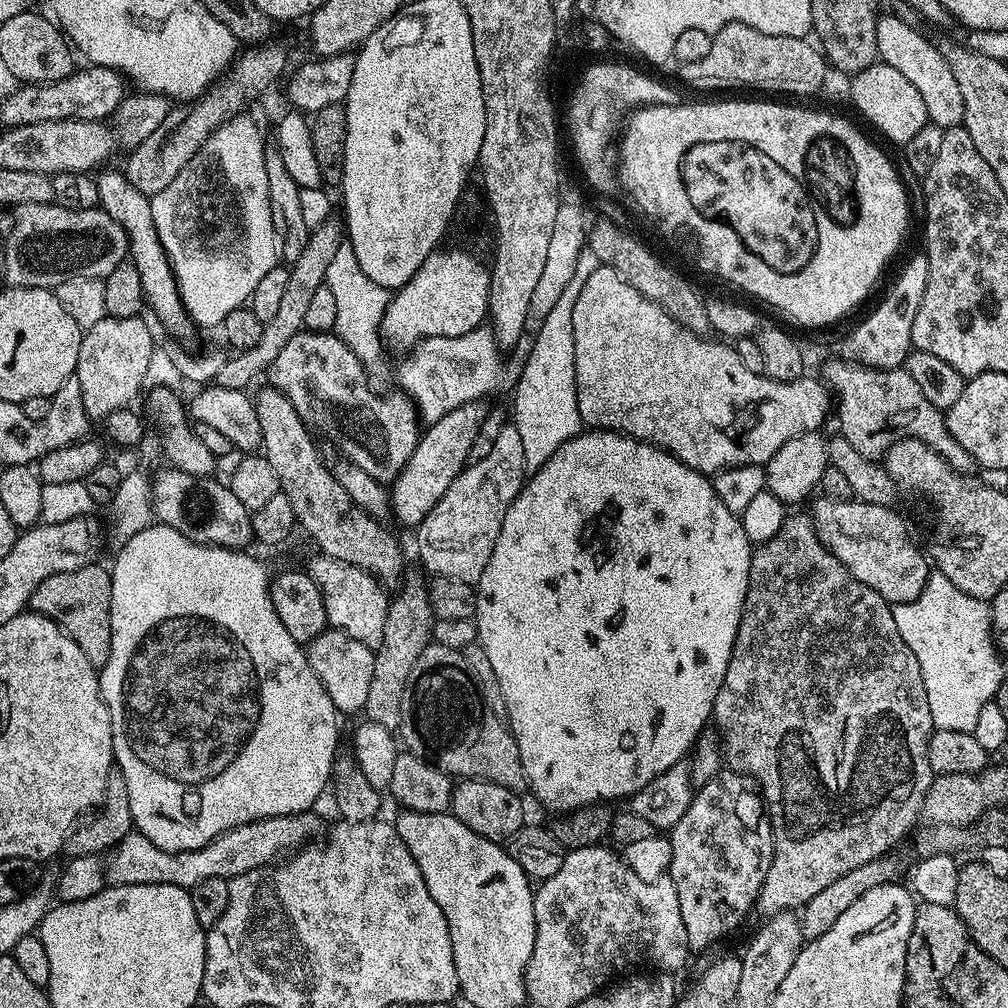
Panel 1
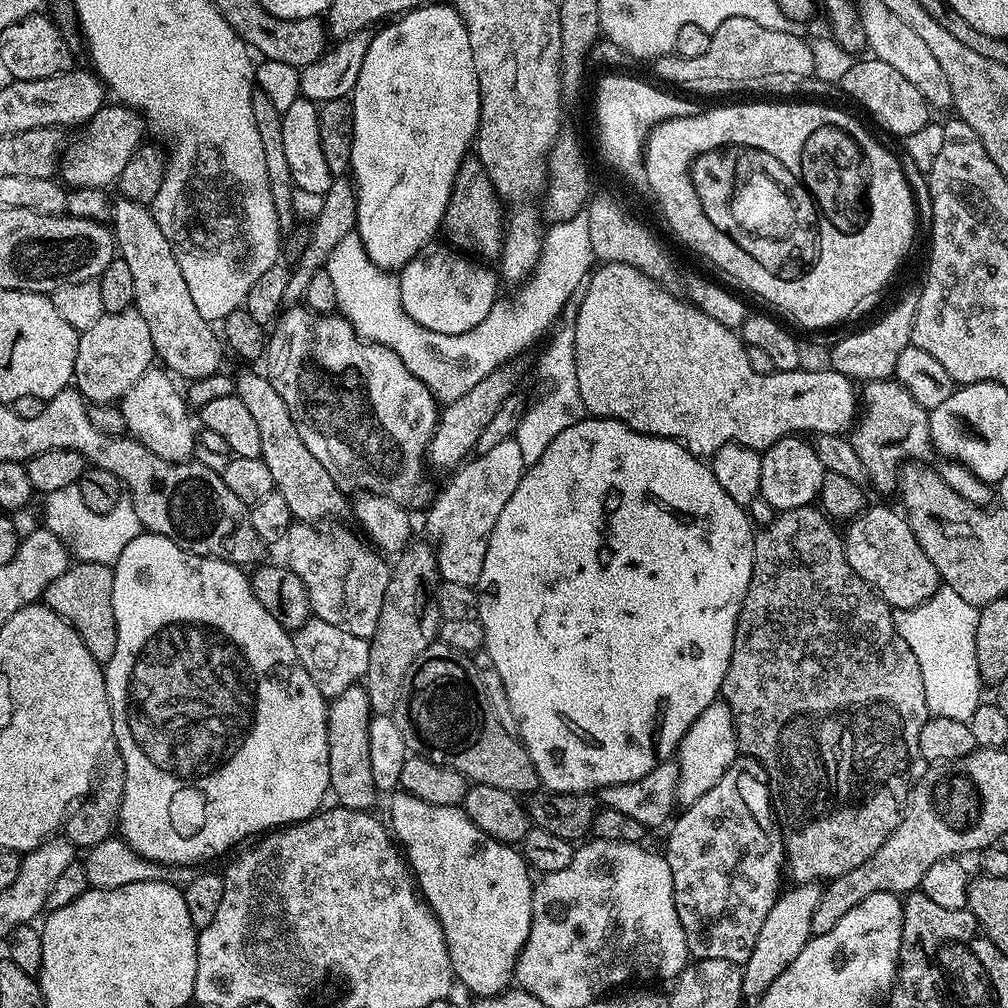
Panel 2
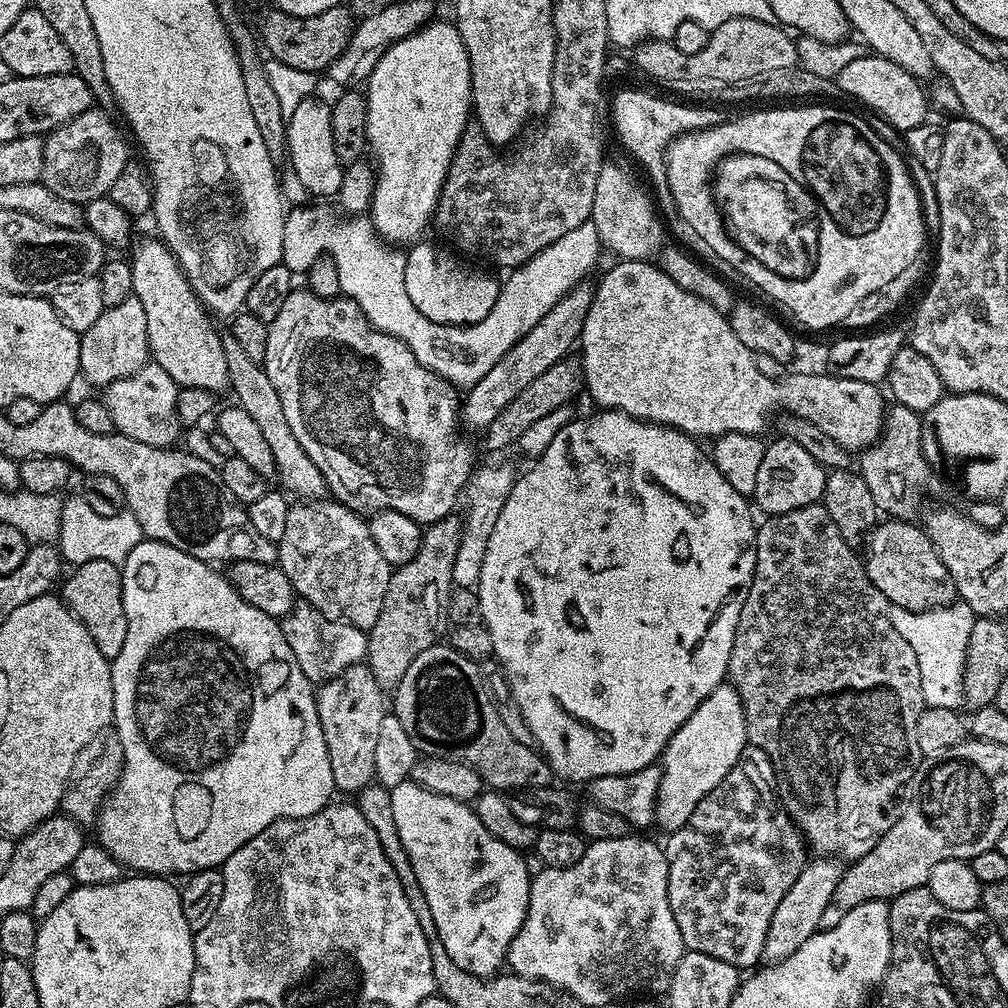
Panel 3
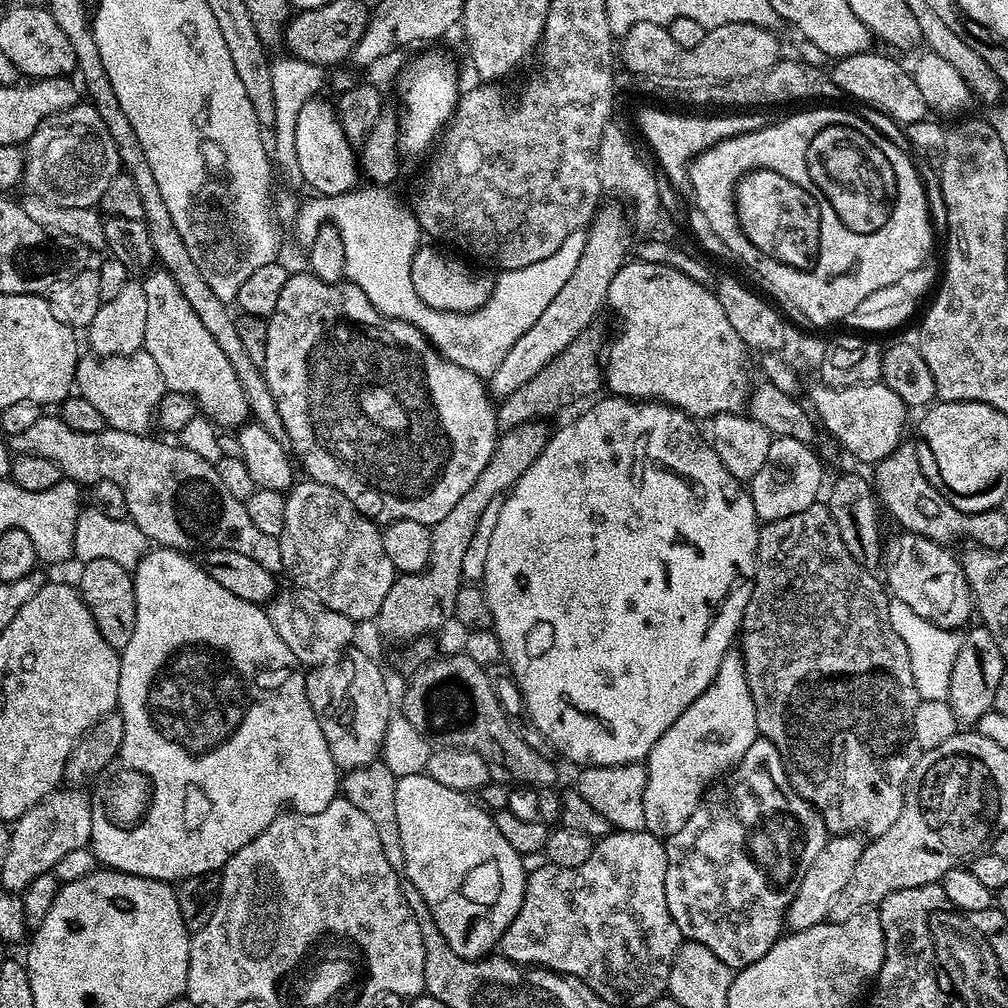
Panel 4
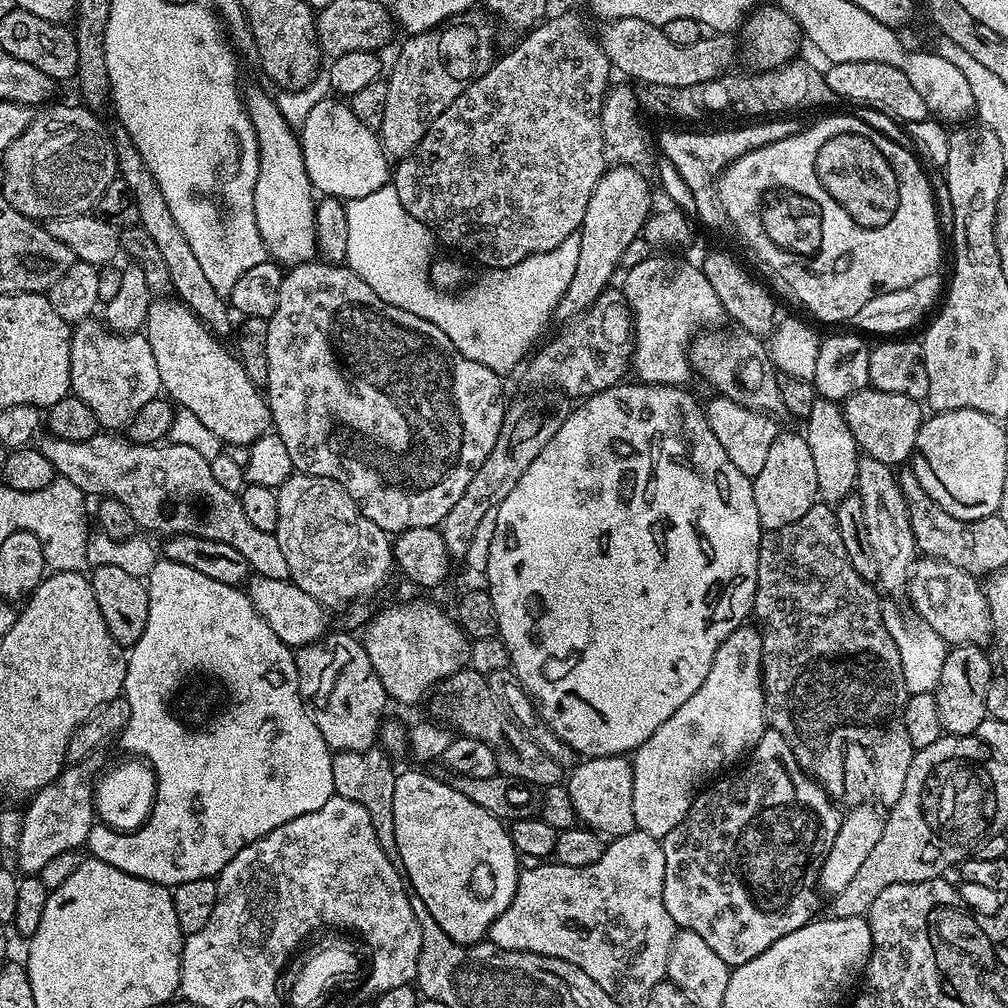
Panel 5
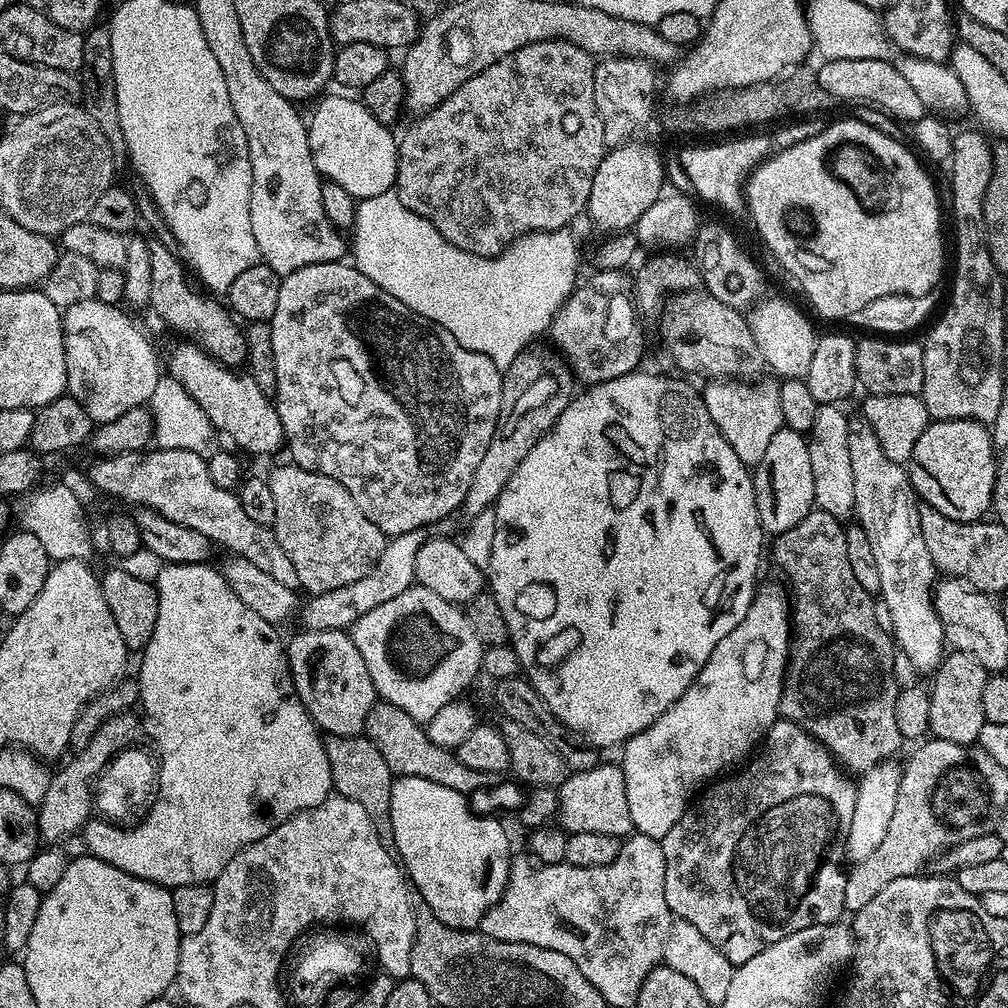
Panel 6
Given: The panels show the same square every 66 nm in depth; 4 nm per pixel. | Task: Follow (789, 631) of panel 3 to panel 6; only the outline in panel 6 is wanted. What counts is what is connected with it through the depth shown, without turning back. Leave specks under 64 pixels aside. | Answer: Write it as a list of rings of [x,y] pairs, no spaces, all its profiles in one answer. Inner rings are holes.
[[[813,507],[812,512],[806,514],[806,518],[802,518],[802,522],[798,522],[798,526],[790,526],[790,530],[779,533],[773,540],[776,541],[772,544],[772,560],[776,563],[777,570],[788,579],[790,619],[794,629],[788,670],[784,673],[784,689],[780,699],[779,715],[783,719],[794,721],[800,728],[806,729],[815,740],[819,740],[832,753],[836,763],[847,769],[849,773],[863,774],[869,772],[874,765],[891,761],[895,757],[892,755],[899,750],[900,744],[902,745],[902,737],[898,730],[898,718],[894,718],[894,702],[898,698],[900,688],[898,687],[896,672],[892,669],[897,653],[893,637],[890,635],[889,629],[882,623],[882,616],[878,611],[878,604],[873,593],[862,590],[858,577],[850,567],[850,557],[846,554],[846,528],[841,519],[824,512],[818,507]]]

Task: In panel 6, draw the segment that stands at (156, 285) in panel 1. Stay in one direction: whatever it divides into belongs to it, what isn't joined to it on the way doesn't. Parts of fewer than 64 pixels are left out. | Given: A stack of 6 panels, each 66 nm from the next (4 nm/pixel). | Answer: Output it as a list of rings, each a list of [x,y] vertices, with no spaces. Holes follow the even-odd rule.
[[[180,343],[184,344],[173,346],[168,364],[166,360],[167,375],[173,376],[184,387],[186,394],[190,394],[190,398],[194,398],[194,402],[198,402],[198,406],[206,410],[206,418],[210,418],[212,427],[223,435],[225,432],[237,444],[235,447],[241,453],[264,456],[267,452],[278,451],[279,448],[281,451],[286,444],[282,418],[278,418],[278,410],[269,393],[258,390],[258,382],[254,382],[243,371],[215,360],[199,344]]]

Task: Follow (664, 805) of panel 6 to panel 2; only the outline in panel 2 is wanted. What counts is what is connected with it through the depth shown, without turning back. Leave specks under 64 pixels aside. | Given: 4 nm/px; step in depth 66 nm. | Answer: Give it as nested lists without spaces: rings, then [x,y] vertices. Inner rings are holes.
[[[723,702],[711,704],[706,710],[702,710],[702,714],[698,714],[698,718],[692,723],[690,730],[686,730],[680,747],[674,753],[676,765],[680,767],[677,801],[684,806],[698,802],[698,798],[702,798],[702,794],[706,794],[706,790],[710,790],[710,786],[714,786],[718,778],[726,774],[728,767],[737,758],[738,745],[734,718],[727,704]]]

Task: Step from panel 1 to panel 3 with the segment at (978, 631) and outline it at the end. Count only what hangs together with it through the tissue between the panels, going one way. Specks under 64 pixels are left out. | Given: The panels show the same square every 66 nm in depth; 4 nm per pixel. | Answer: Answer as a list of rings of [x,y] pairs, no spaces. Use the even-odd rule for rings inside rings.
[[[953,602],[939,608],[929,608],[926,612],[911,612],[897,604],[889,604],[888,613],[890,622],[894,622],[894,630],[898,630],[898,634],[910,642],[914,658],[918,658],[925,705],[930,708],[959,709],[964,704],[964,663],[974,619],[970,606]]]

